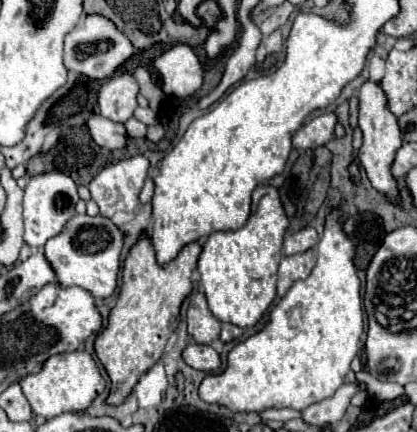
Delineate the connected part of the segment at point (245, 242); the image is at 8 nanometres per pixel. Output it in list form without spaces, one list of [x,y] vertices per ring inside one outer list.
[[[259,185],[252,193],[249,219],[237,231],[217,231],[209,235],[199,255],[197,271],[209,303],[209,309],[221,323],[233,323],[237,327],[257,325],[265,311],[277,297],[277,267],[281,261],[283,235],[289,218],[285,215],[275,187]]]

